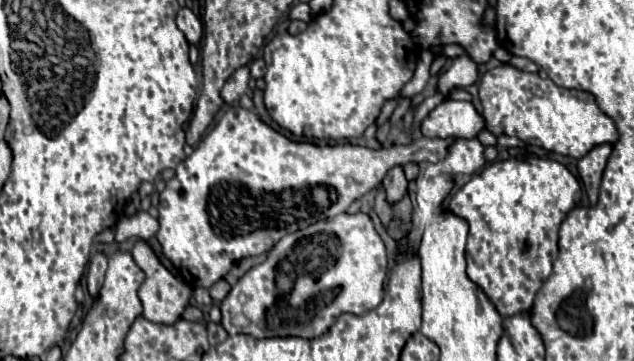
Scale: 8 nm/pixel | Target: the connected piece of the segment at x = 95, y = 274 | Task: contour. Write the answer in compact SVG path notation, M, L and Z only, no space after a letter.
M96 253L90 259L88 265L88 293L92 299L98 299L98 293L102 289L102 281L104 281L104 273L106 273L106 257L102 253Z

